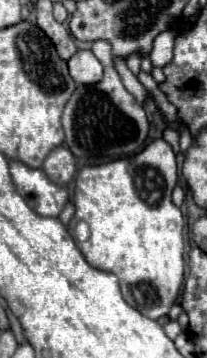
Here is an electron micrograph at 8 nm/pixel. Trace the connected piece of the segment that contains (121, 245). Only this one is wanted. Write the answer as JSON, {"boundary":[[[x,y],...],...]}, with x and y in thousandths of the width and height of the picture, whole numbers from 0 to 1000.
{"boundary":[[[792,388],[734,394],[647,439],[415,461],[367,486],[343,659],[444,746],[570,774],[599,841],[725,891],[812,874],[889,785],[899,617],[821,561],[841,517],[850,433]]]}

